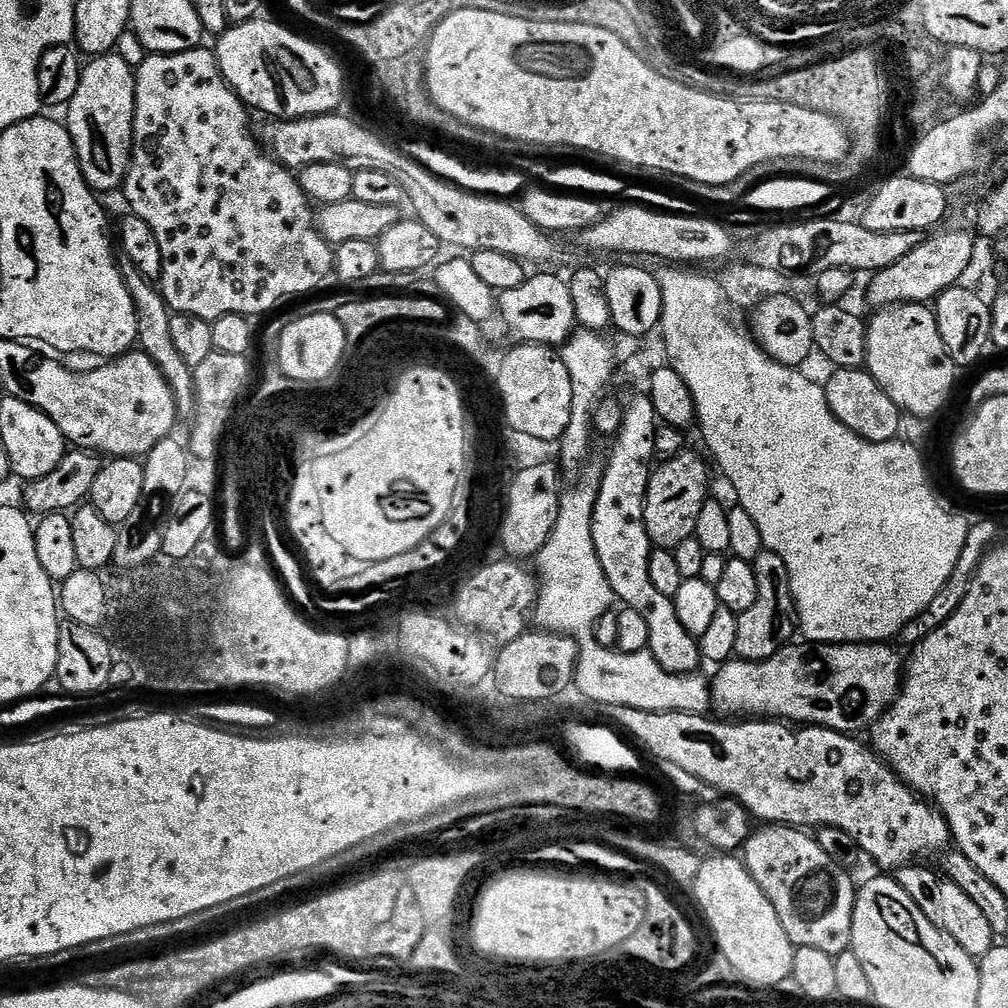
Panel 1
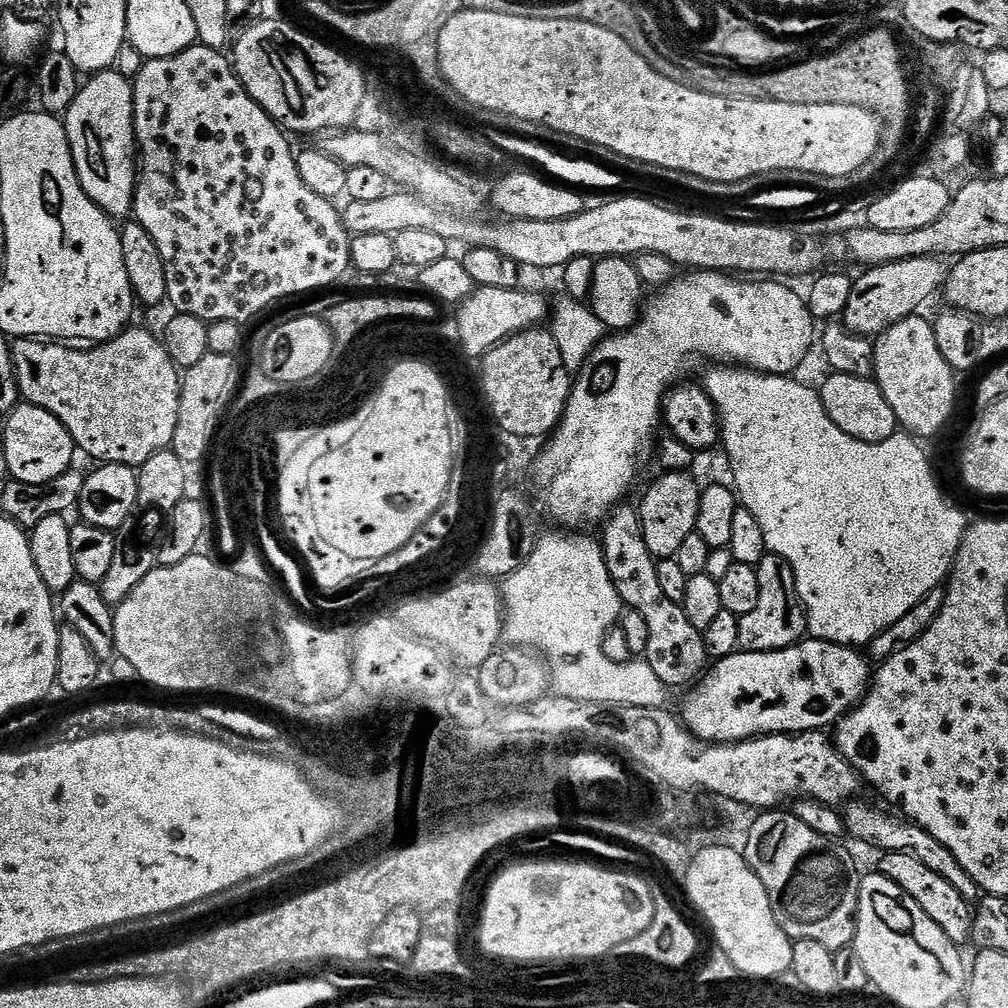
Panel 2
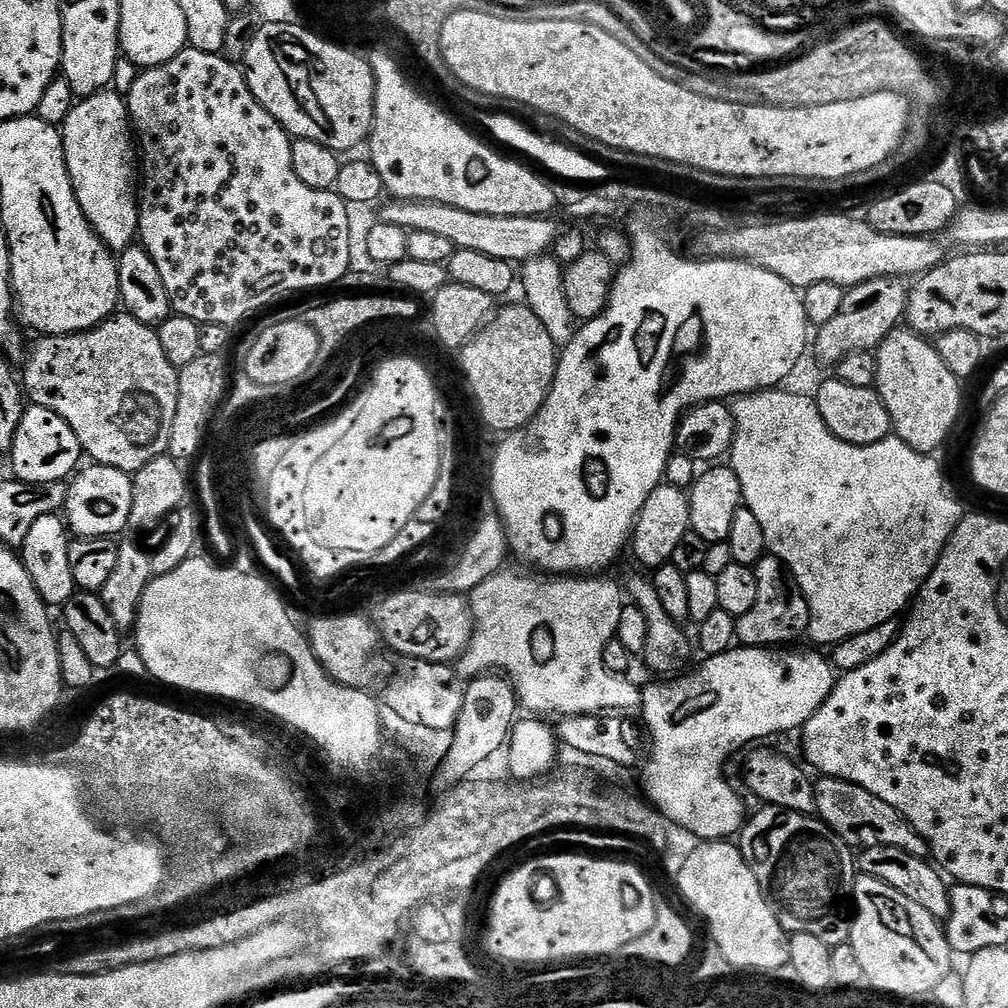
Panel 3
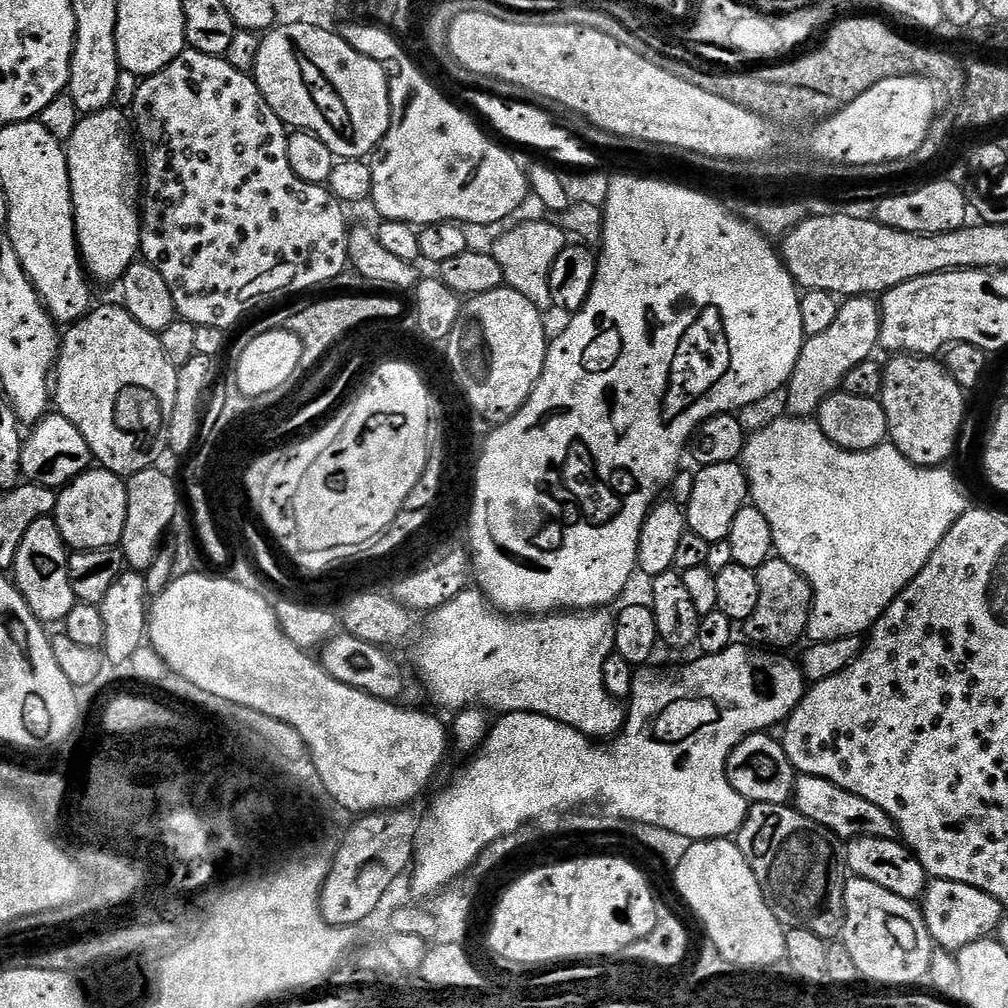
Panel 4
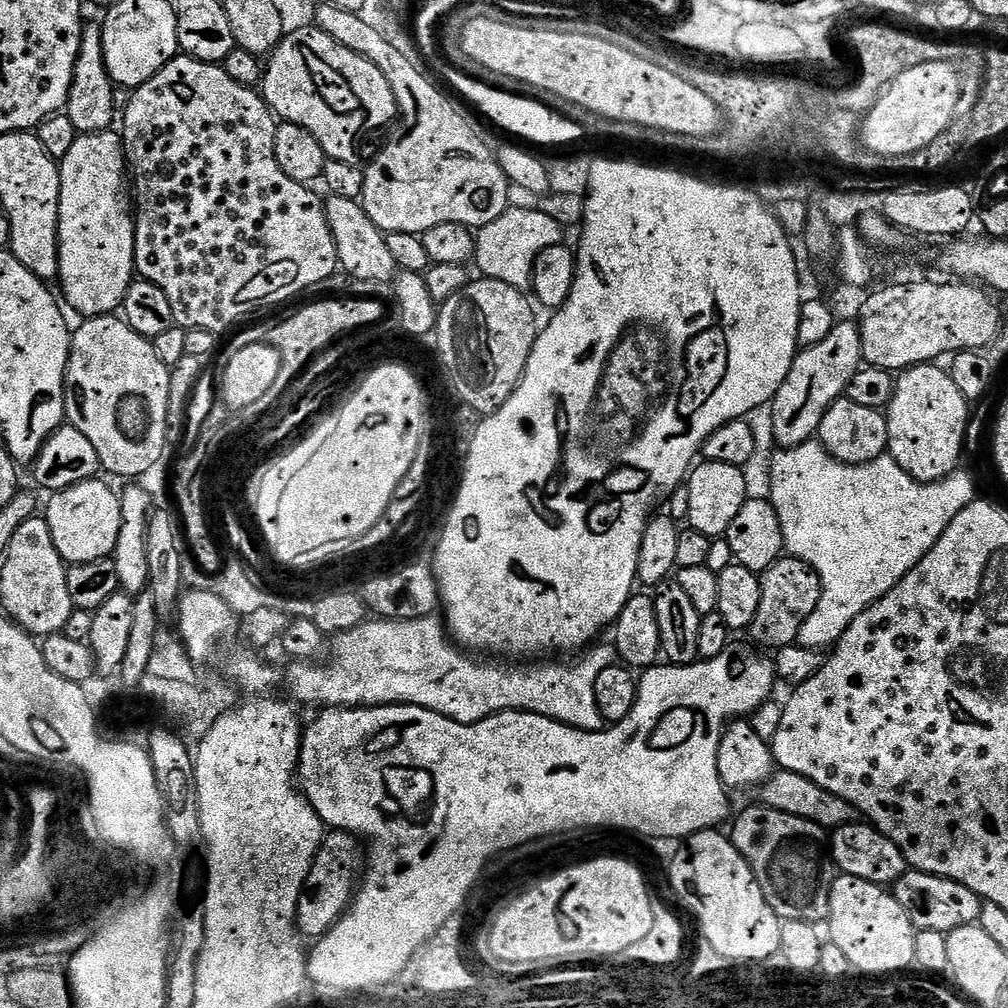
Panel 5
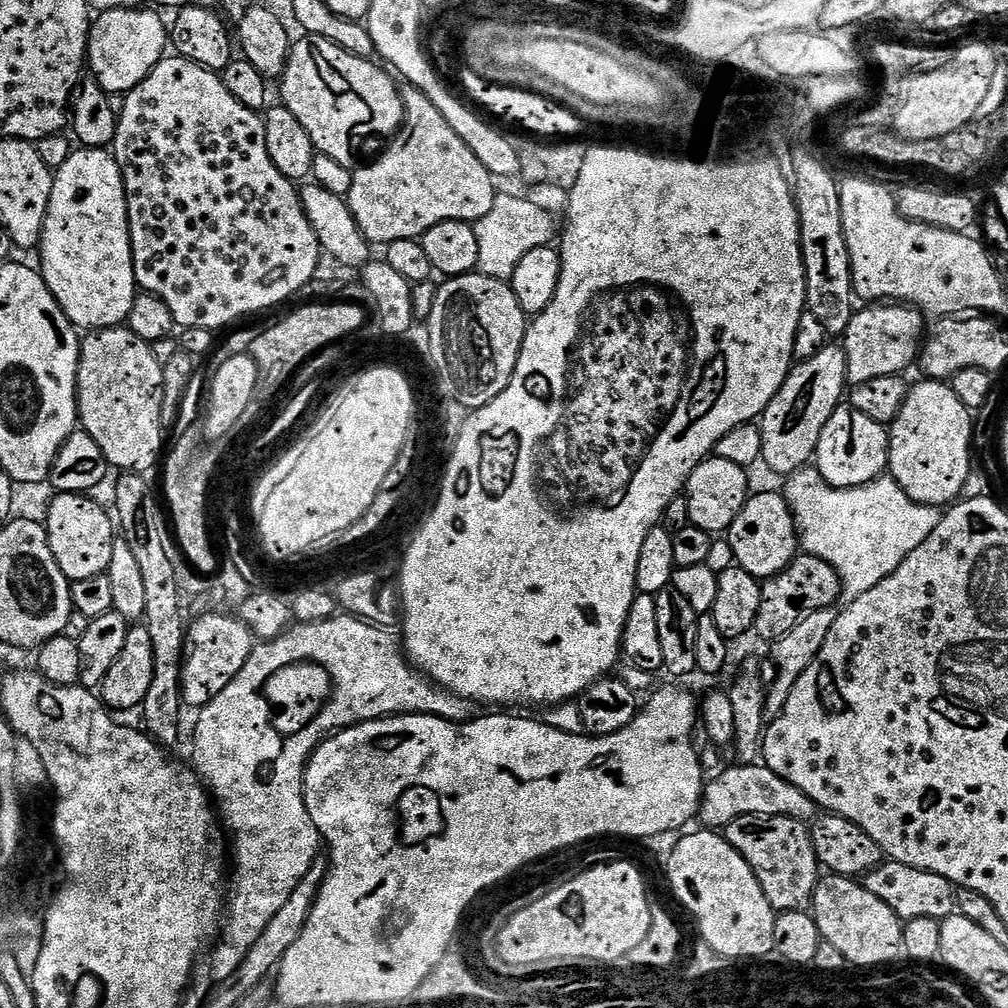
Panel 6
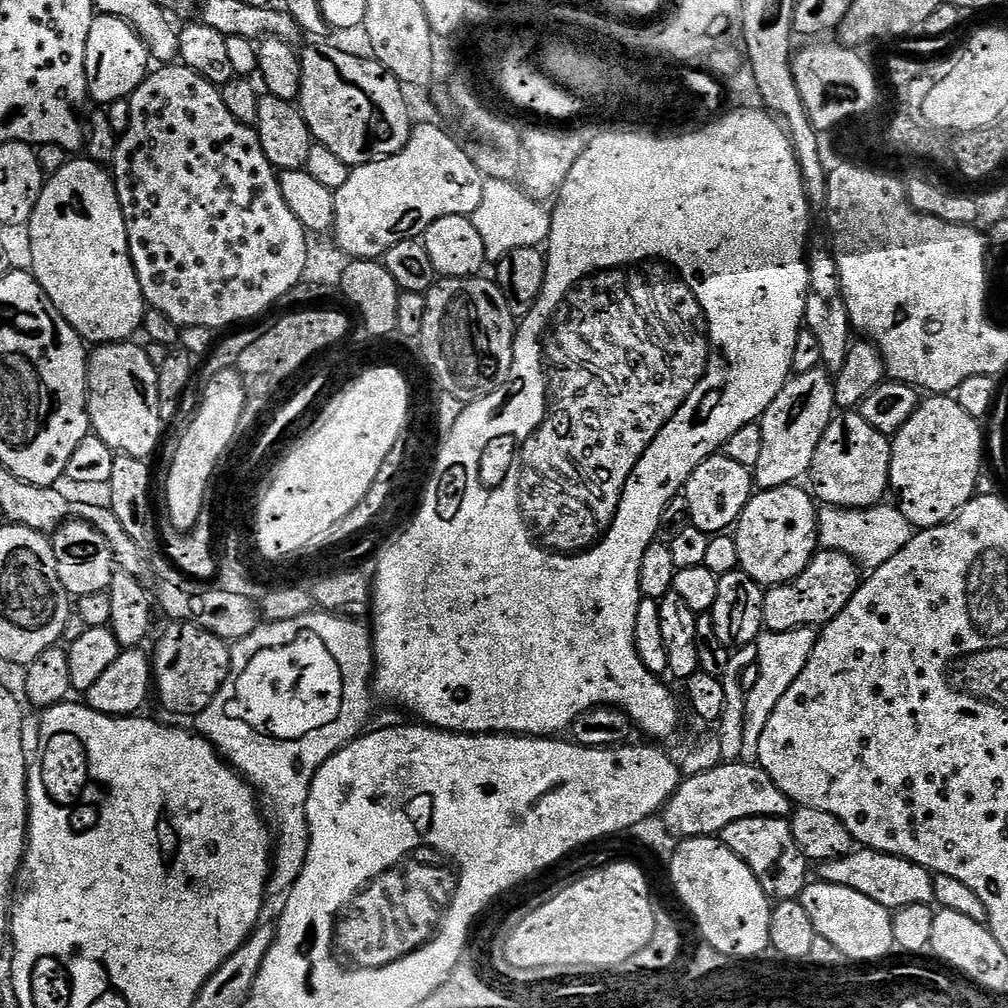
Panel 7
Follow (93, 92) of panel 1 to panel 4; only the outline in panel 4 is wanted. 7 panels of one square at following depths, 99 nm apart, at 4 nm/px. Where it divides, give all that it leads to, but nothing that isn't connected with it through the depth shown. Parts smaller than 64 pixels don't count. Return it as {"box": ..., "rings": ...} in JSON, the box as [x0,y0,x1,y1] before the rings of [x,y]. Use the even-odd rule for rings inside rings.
{"box":[66,106,142,285],"rings":[[[115,106],[81,115],[74,134],[66,141],[66,151],[76,246],[83,267],[93,281],[96,279],[104,284],[115,285],[123,277],[124,271],[131,264],[137,263],[140,256],[140,212],[137,204],[142,196],[142,164],[134,147],[134,132],[129,117]]]}

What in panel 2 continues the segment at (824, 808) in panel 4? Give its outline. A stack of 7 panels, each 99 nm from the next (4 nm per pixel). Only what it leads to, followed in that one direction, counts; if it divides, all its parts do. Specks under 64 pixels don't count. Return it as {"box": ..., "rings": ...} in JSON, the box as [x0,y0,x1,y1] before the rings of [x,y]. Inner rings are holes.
{"box":[842,802,982,902],"rings":[[[848,802],[843,805],[842,815],[844,820],[845,833],[853,836],[860,844],[869,844],[872,848],[880,848],[881,853],[897,852],[898,854],[907,854],[910,858],[915,858],[918,862],[923,862],[934,874],[938,874],[945,882],[950,882],[962,898],[970,902],[976,902],[981,899],[982,889],[958,866],[958,860],[932,837],[925,828],[920,828],[915,822],[905,822],[899,815],[890,816],[880,808],[871,808],[868,804],[856,804],[860,802]]]}

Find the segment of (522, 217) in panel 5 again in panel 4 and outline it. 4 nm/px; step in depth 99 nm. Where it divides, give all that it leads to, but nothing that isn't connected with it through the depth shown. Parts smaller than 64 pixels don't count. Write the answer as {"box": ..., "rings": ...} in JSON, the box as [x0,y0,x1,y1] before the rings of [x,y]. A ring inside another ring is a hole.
{"box":[490,202,604,310],"rings":[[[585,202],[571,203],[565,212],[555,213],[552,220],[555,224],[548,220],[528,220],[525,224],[516,224],[509,232],[502,233],[497,238],[496,245],[491,245],[490,248],[492,257],[496,259],[496,265],[504,276],[505,285],[530,298],[530,302],[534,302],[534,306],[541,310],[552,308],[548,275],[550,266],[554,266],[554,258],[558,258],[564,249],[566,237],[563,230],[585,245],[596,246],[600,243],[604,229],[603,209]]]}

